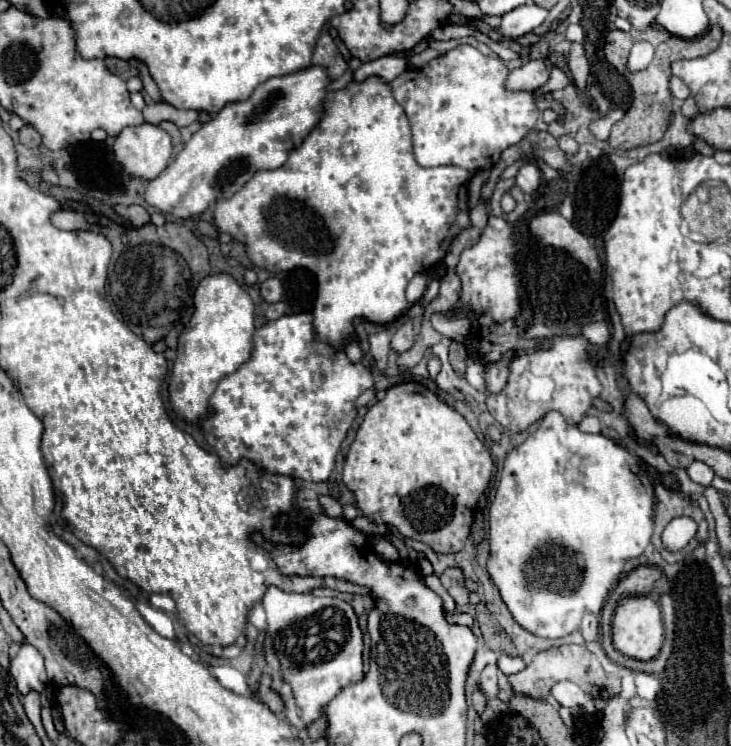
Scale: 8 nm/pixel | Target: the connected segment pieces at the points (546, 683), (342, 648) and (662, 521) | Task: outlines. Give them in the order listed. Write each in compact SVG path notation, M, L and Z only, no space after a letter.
M564 644L560 648L538 652L534 656L534 660L522 672L510 676L510 684L512 684L514 692L528 694L528 696L538 698L538 700L548 698L550 688L554 686L554 682L560 682L560 680L570 680L570 682L578 684L592 698L612 698L621 692L620 680L606 678L604 670L600 666L600 660L586 646L578 646L578 644Z
M270 586L262 604L268 618L264 656L272 668L272 688L280 692L286 702L288 722L296 730L302 730L322 714L324 706L344 686L364 676L364 634L354 608L338 598L318 598L310 592L290 594Z
M658 484L654 488L654 496L656 496L656 506L654 506L654 534L652 534L652 542L660 548L662 546L662 530L666 528L666 524L678 516L688 516L694 518L694 522L698 524L698 534L696 534L696 542L690 544L690 550L694 550L696 544L702 544L702 538L706 534L706 520L702 510L698 508L698 504L686 500L680 492L670 492L666 490L662 484Z

